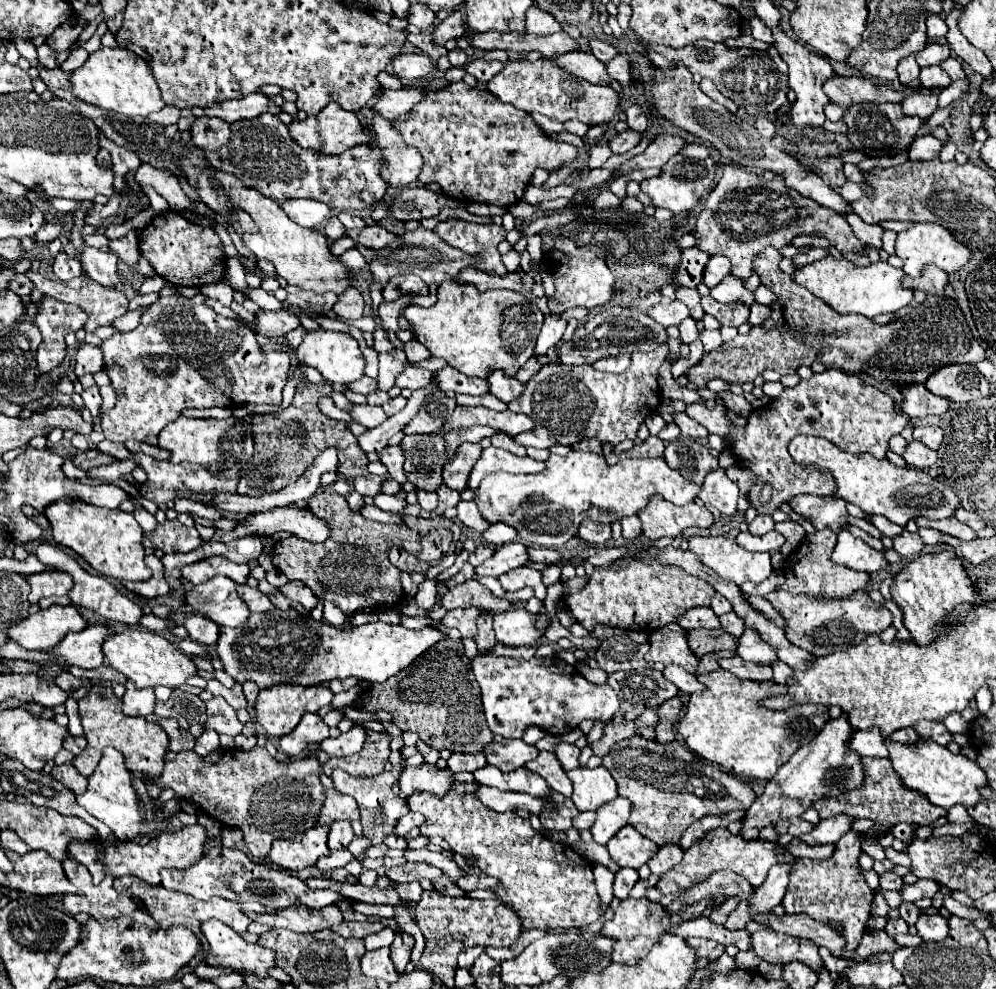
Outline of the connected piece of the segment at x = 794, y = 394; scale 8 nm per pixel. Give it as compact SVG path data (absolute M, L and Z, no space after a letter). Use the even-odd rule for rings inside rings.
M828 368L820 374L812 374L810 380L800 380L800 384L794 388L784 388L778 398L772 398L766 406L752 410L746 428L734 428L726 416L724 406L720 404L710 410L704 402L698 402L686 406L686 412L712 434L722 438L730 434L738 464L752 470L758 478L756 486L752 486L748 492L750 504L758 514L760 510L766 510L768 516L772 516L774 510L778 510L782 504L788 504L798 494L812 494L820 498L836 494L836 482L832 474L820 470L818 466L796 464L790 458L788 442L796 434L820 436L846 452L870 452L876 458L884 458L888 440L908 426L908 418L896 410L894 400L888 394L838 368ZM766 484L772 486L772 500L768 506L762 506L758 502L758 494Z

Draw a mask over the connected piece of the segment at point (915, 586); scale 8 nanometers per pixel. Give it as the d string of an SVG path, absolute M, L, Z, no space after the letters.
M950 550L920 554L916 560L912 560L904 570L900 570L894 576L890 594L904 612L904 626L908 628L910 636L914 638L914 642L922 646L930 644L936 638L934 626L946 620L950 610L954 610L960 604L978 602L976 590L972 586L972 580L968 578L966 568L962 566L962 560Z

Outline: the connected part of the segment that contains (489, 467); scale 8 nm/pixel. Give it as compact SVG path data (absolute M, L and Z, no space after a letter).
M490 446L490 448L482 450L482 456L470 474L470 490L476 490L482 478L486 478L488 474L494 474L498 470L510 472L510 474L536 474L536 472L546 470L546 462L538 462L530 456L520 458L512 452Z

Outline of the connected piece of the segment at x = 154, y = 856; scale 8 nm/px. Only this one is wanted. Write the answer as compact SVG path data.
M192 824L192 826L182 826L180 830L162 832L160 836L148 840L146 844L126 840L126 842L118 842L118 846L110 846L110 844L104 842L104 850L106 850L104 864L97 860L96 842L72 842L68 852L70 852L70 858L84 864L90 870L96 884L104 878L104 874L110 874L114 878L132 874L132 876L146 880L148 884L158 884L162 868L180 868L182 870L186 866L192 866L194 862L198 862L204 854L206 842L208 842L206 828L202 824Z

